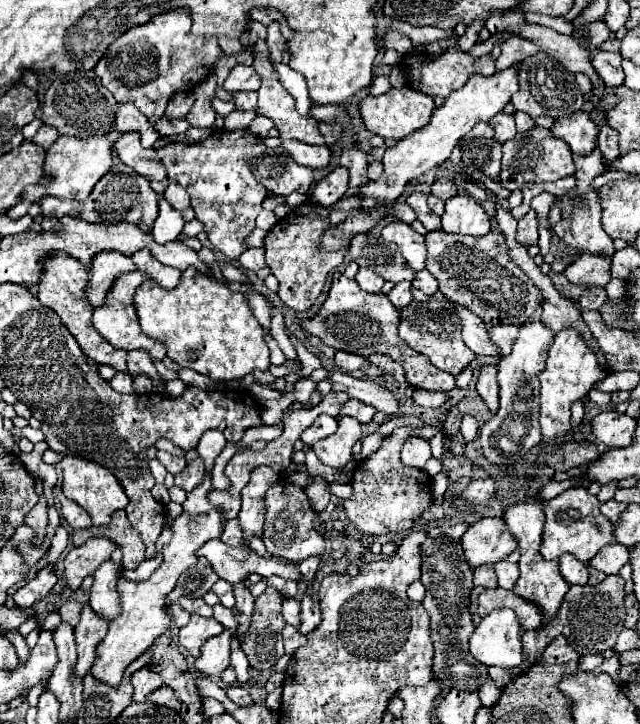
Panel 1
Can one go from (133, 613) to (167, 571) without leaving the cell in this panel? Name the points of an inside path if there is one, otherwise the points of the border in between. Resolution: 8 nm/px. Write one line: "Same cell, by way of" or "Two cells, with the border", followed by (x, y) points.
Same cell, by way of (159, 587)

